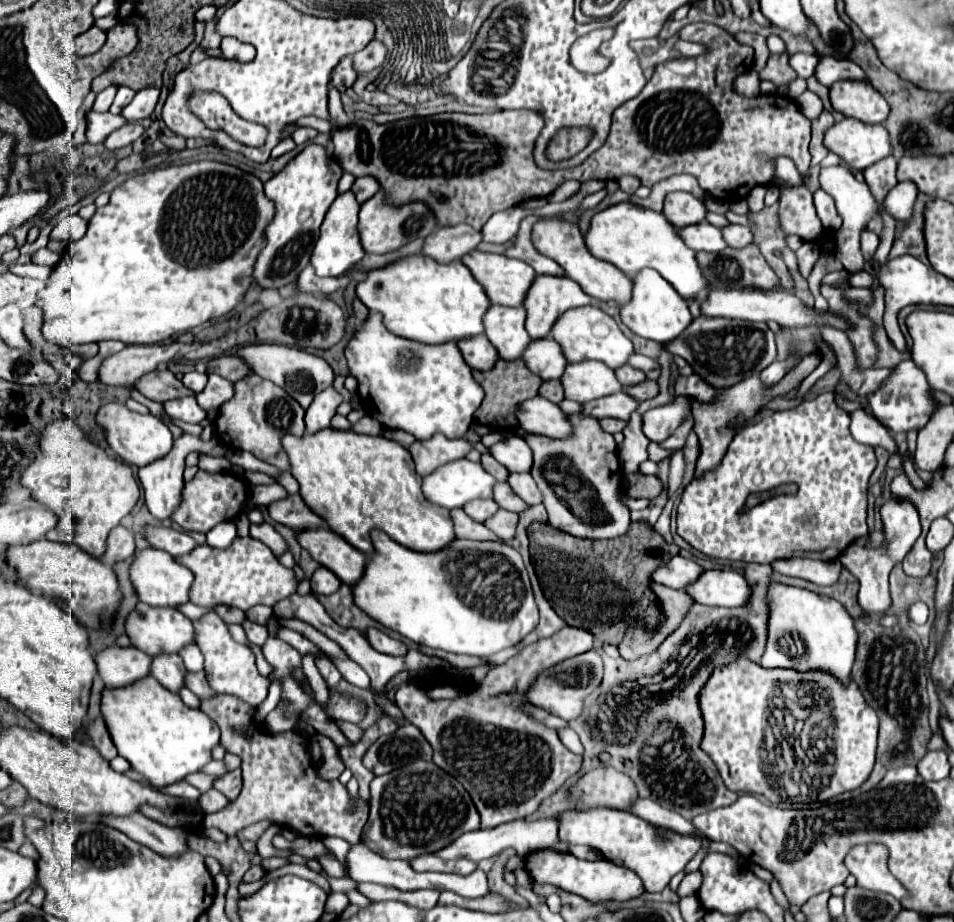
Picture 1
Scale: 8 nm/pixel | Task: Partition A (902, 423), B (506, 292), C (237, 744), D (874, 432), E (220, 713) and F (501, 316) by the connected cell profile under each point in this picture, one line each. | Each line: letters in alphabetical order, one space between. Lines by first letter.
A
B
C E
D
F

